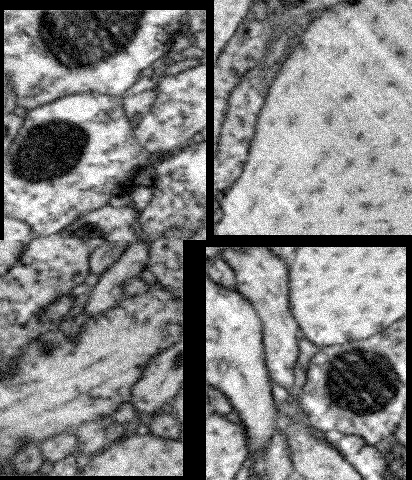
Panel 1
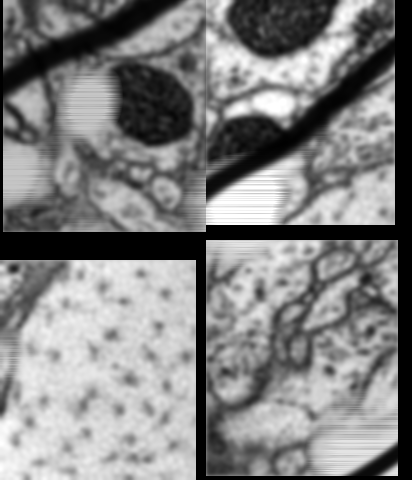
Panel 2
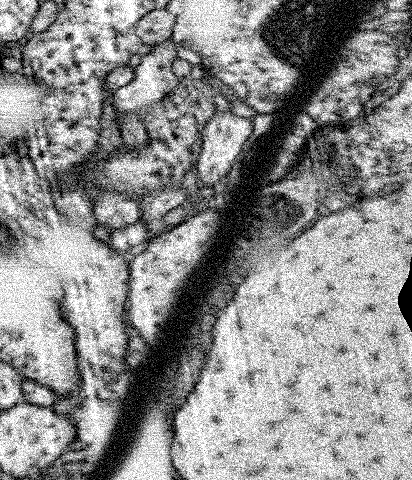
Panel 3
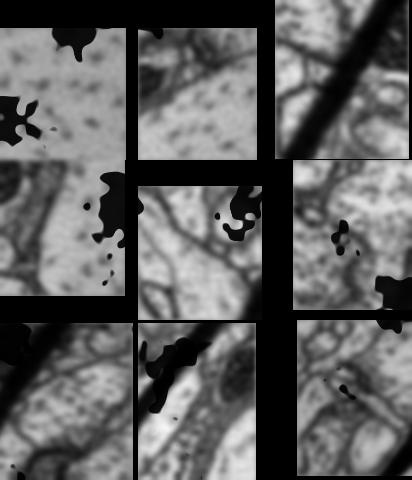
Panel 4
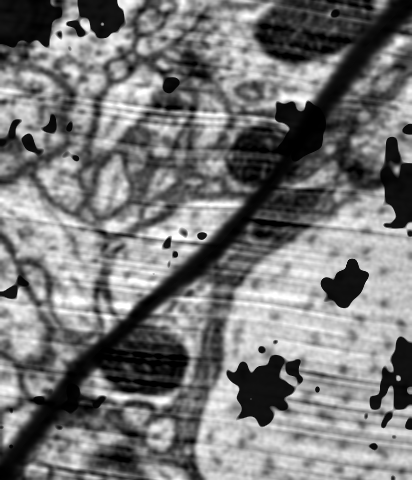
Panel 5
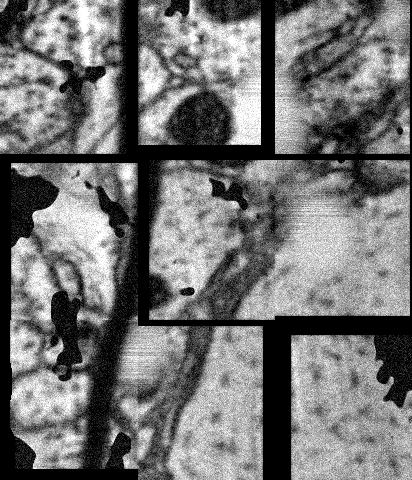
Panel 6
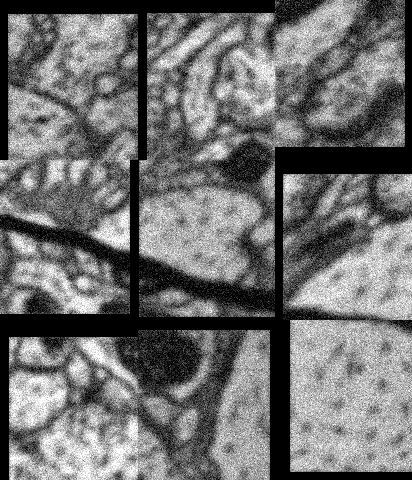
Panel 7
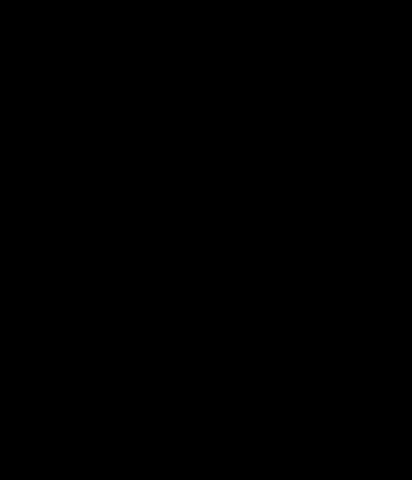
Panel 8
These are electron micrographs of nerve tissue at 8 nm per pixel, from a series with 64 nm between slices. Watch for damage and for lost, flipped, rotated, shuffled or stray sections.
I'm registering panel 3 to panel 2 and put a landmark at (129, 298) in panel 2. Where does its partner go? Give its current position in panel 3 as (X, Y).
(337, 288)

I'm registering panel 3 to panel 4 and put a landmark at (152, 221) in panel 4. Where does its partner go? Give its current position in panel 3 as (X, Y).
(28, 195)

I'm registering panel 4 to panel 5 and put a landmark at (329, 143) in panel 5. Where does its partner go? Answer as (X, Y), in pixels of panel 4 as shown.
(45, 468)

